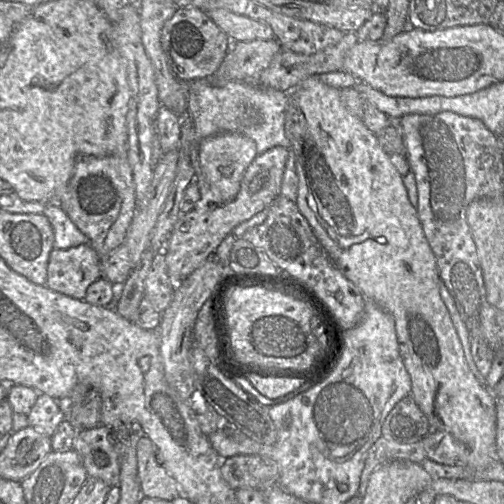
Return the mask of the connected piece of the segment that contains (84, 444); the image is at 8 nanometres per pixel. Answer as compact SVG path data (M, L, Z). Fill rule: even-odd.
M98 425L77 432L72 449L81 457L88 477L98 478L109 487L118 486L119 461L110 428Z

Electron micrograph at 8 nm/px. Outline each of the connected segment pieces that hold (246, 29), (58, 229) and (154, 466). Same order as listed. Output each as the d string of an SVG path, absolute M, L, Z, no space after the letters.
M224 9L204 11L233 41L275 38L271 26L265 22Z
M46 205L43 214L54 231L54 249L65 250L89 244L89 239L75 226L61 206Z
M141 438L136 448L137 475L144 497L171 501L180 496L176 481L158 462L156 446L148 438Z

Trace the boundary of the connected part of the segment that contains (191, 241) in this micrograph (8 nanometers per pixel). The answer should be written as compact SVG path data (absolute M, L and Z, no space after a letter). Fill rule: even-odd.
M188 110L178 116L180 122L180 152L189 156L195 171L195 180L201 198L187 214L182 214L171 232L163 250L167 265L168 277L174 287L179 286L190 274L213 256L218 246L233 229L242 222L270 206L281 195L281 183L289 156L289 149L276 146L262 154L257 154L247 167L241 180L236 197L230 202L223 202L219 195L214 195L209 180L199 164L198 144L195 127Z

